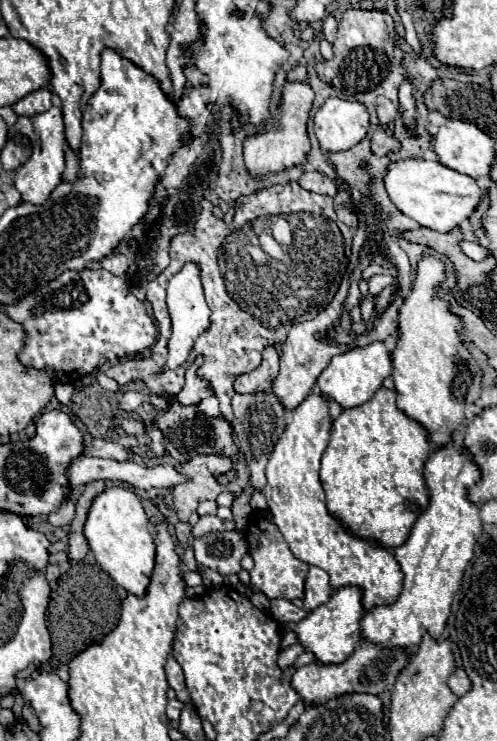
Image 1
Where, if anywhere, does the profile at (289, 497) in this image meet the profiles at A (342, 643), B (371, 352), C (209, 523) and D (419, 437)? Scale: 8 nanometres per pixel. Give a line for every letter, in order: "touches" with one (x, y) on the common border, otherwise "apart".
A: touches (360, 591)
B: touches (322, 394)
C: apart
D: touches (334, 514)

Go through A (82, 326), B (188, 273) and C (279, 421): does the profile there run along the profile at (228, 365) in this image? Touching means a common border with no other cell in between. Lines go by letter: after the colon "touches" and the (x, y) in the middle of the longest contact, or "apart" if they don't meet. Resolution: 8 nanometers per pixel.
A: touches (150, 348)
B: touches (202, 289)
C: touches (231, 408)

